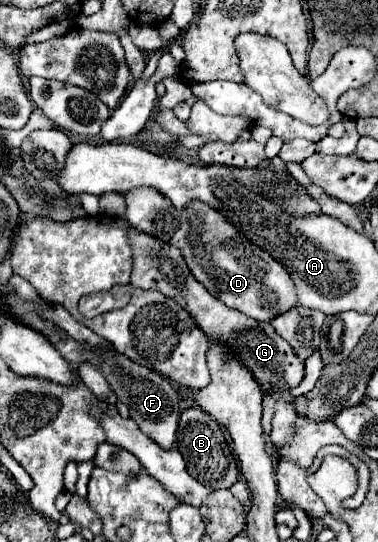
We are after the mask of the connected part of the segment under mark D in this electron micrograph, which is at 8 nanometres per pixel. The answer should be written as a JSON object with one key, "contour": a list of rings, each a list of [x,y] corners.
{"contour":[[[135,188],[125,194],[127,224],[139,232],[159,238],[183,252],[185,264],[191,274],[225,306],[239,310],[255,320],[271,322],[271,318],[295,308],[299,304],[295,284],[287,270],[265,254],[259,246],[251,244],[235,230],[217,210],[203,202],[191,202],[187,208],[177,210],[155,188]]]}

